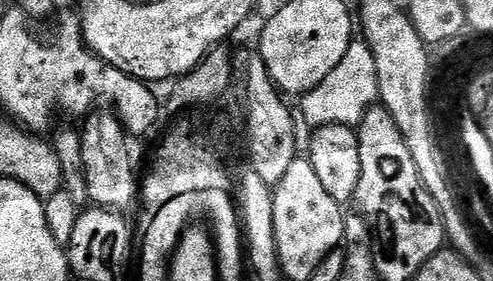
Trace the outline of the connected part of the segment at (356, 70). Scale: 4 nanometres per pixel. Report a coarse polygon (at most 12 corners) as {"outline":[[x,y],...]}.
{"outline":[[354,40],[299,99],[311,128],[359,127],[380,97],[374,52]]}

